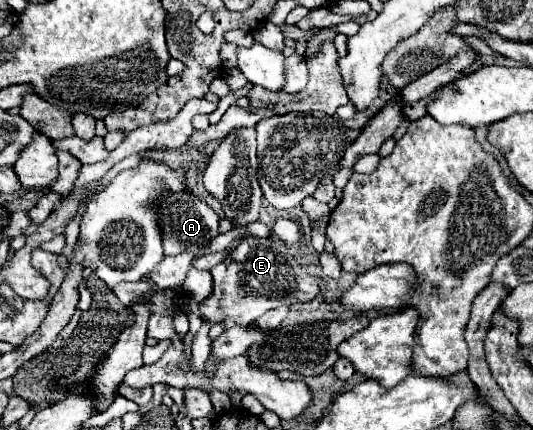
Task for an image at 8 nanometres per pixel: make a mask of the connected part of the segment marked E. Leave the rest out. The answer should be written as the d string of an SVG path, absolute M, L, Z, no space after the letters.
M244 238L232 252L230 260L212 268L212 278L214 294L200 304L202 318L212 324L224 322L226 326L250 326L272 308L310 302L320 294L316 278L300 268L282 242L270 242L268 238Z

